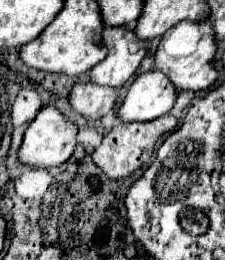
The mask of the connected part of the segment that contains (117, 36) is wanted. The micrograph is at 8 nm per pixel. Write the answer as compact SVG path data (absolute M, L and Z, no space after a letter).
M128 25L104 29L102 41L108 49L108 55L90 71L90 81L96 85L122 87L138 69L148 47L144 41L134 37L132 27Z

